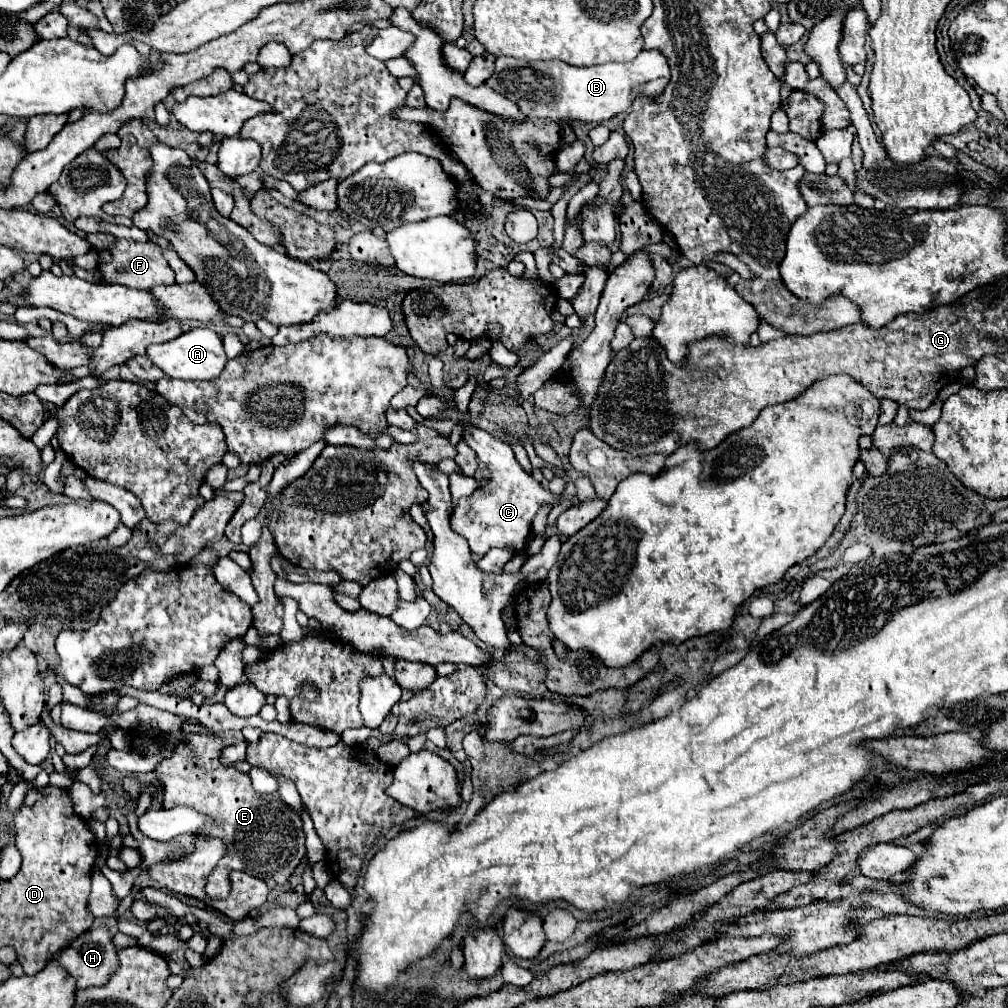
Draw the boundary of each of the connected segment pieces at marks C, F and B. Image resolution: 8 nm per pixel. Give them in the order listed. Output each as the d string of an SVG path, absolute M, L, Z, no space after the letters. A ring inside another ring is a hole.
M470 423L464 427L466 443L476 451L478 459L490 469L490 481L484 487L478 487L472 497L460 497L458 505L452 513L452 529L462 535L470 543L470 551L476 555L486 555L492 547L500 549L512 549L514 553L520 553L526 547L526 541L530 537L532 519L544 505L558 505L560 495L554 495L548 487L538 483L532 473L524 471L520 463L514 457L514 451L508 443L492 437L490 433L470 427Z
M118 239L118 243L108 251L110 251L110 261L98 265L102 277L108 283L122 283L130 289L150 289L156 285L174 285L174 271L162 257L160 247L154 245L152 241L144 245L144 243L136 243L128 239Z
M642 51L628 63L602 63L592 67L574 67L564 61L524 61L500 55L494 63L494 73L486 81L494 91L516 101L526 119L552 119L552 121L606 121L632 105L636 95L658 95L670 81L670 69L662 53Z

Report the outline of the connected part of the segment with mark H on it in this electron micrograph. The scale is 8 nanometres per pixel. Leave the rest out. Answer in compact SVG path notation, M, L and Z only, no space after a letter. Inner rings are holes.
M96 927L74 939L58 957L58 963L76 979L78 989L100 987L118 967L112 935L106 927Z

